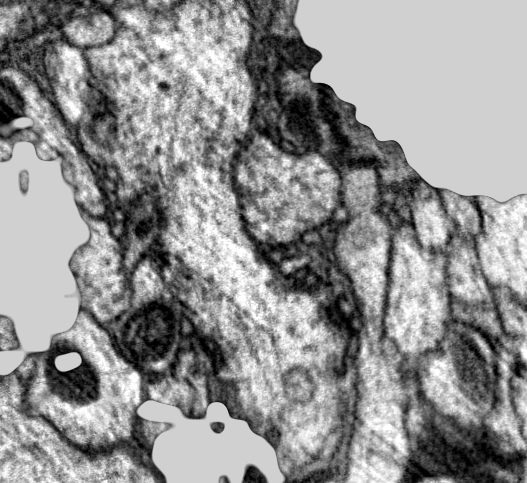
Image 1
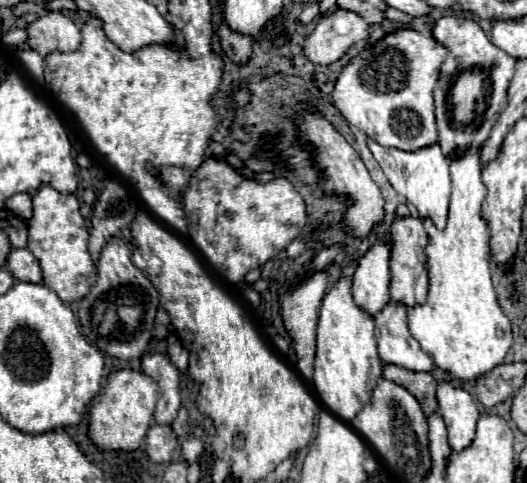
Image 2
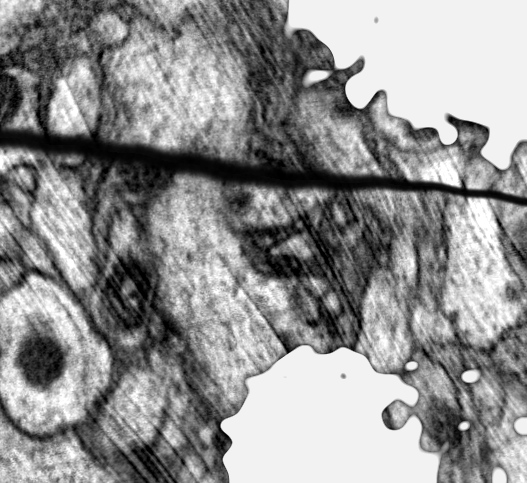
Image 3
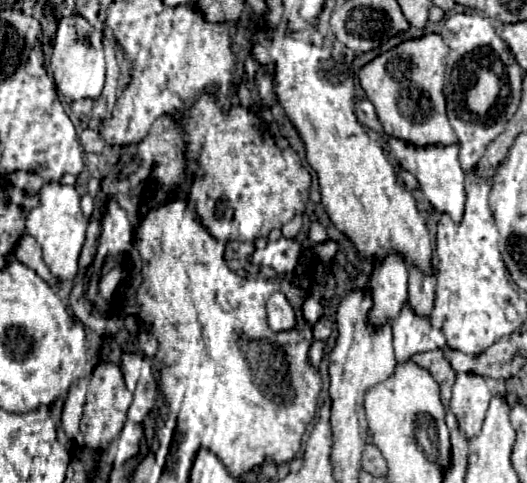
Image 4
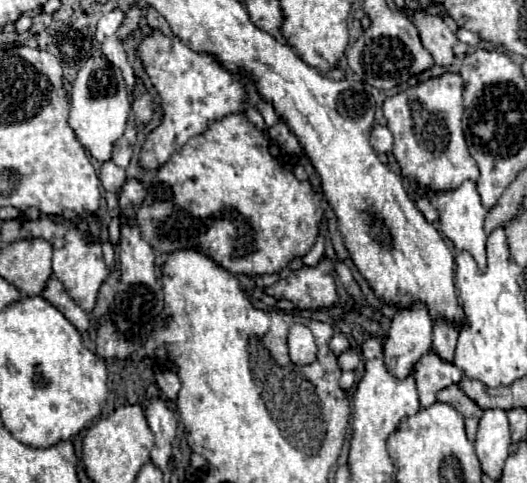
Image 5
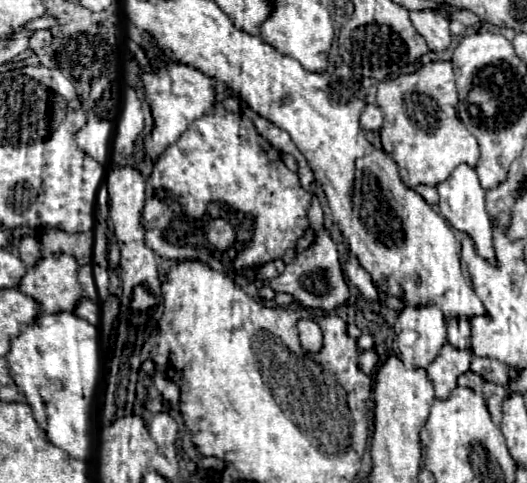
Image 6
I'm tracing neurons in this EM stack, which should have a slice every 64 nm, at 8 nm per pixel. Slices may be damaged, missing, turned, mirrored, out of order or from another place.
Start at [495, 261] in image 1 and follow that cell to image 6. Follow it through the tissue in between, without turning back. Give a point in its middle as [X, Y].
[522, 326]

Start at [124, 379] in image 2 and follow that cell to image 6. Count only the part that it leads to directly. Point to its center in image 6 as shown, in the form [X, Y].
[116, 456]

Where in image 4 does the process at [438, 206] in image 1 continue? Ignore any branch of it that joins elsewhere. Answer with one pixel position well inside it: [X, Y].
[390, 282]

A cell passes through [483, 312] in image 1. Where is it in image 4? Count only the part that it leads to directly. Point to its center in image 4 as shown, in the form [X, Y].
[441, 370]

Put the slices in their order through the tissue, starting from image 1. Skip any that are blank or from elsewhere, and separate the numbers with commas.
1, 2, 3, 4, 5, 6

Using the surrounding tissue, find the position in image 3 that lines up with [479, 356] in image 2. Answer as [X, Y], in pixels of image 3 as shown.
[493, 316]

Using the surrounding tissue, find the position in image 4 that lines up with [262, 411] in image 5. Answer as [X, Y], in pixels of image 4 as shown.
[239, 378]

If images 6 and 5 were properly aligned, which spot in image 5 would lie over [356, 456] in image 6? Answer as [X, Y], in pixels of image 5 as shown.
[331, 467]

